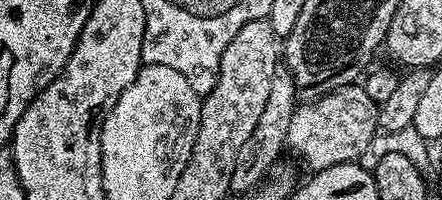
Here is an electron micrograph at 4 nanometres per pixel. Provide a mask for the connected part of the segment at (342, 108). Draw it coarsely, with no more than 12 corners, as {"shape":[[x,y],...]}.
{"shape":[[362,84],[291,117],[288,148],[312,172],[356,162],[378,134]]}

